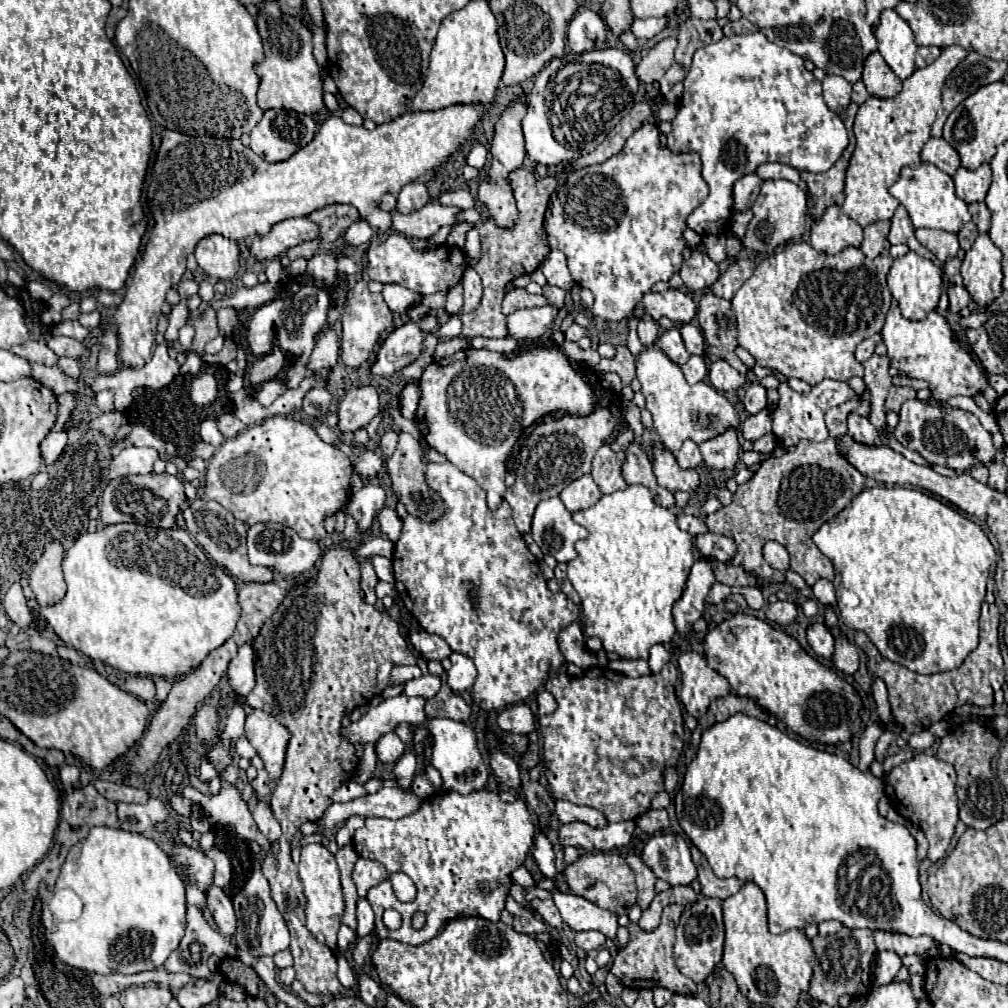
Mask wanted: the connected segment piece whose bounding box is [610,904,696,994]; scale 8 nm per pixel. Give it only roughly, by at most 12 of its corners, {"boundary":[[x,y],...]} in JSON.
{"boundary":[[670,904],[652,932],[628,924],[630,944],[610,972],[628,988],[644,982],[696,994],[672,958],[682,906]]}

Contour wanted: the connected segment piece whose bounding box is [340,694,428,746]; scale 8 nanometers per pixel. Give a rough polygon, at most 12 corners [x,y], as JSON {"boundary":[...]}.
{"boundary":[[388,698],[340,736],[376,744],[398,724],[426,724],[424,698]]}

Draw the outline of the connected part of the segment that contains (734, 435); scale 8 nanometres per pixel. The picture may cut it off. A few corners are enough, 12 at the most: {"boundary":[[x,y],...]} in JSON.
{"boundary":[[738,430],[702,442],[704,462],[716,470],[734,468]]}

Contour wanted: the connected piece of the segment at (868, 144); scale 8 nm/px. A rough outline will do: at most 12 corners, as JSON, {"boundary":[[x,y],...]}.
{"boundary":[[946,46],[894,98],[856,114],[842,212],[890,220],[966,48]]}

